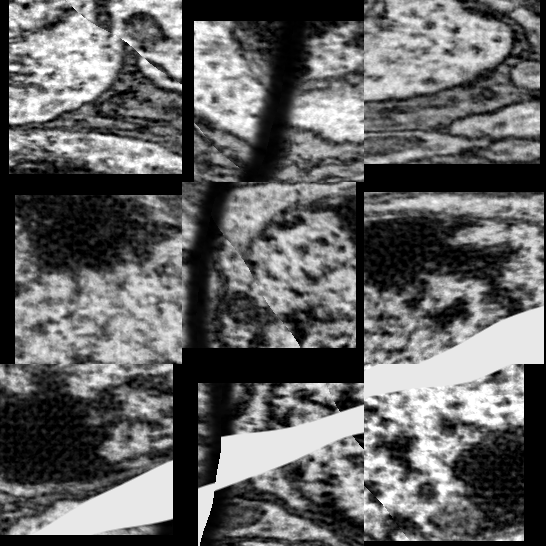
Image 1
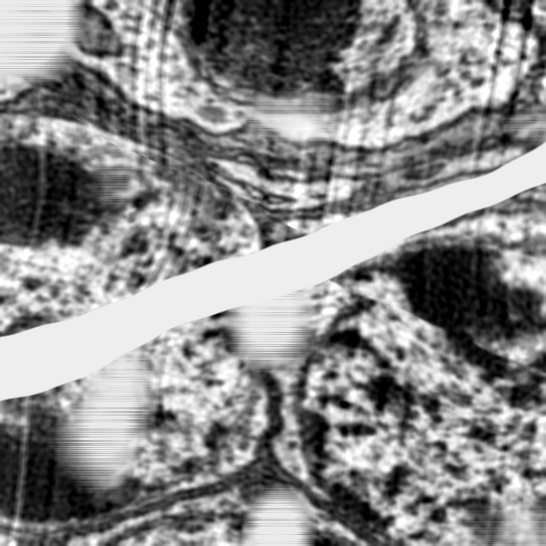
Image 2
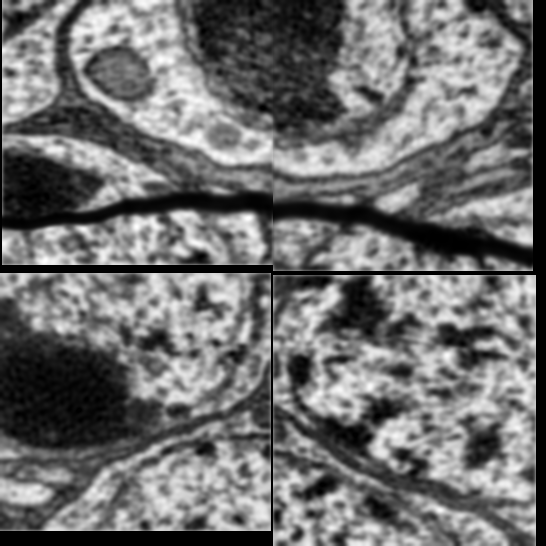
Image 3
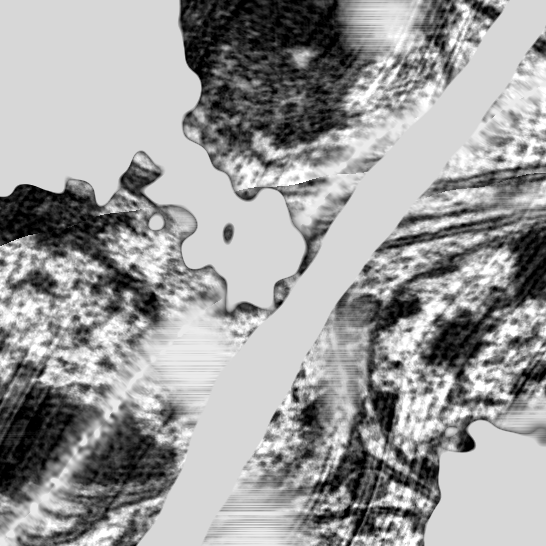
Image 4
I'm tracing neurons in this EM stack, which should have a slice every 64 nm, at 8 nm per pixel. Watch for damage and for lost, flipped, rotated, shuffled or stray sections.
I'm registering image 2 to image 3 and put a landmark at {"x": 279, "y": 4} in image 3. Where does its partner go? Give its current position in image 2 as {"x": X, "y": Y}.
{"x": 288, "y": 2}

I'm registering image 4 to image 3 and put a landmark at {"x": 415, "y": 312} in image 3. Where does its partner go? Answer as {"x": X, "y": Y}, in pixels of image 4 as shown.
{"x": 508, "y": 344}

